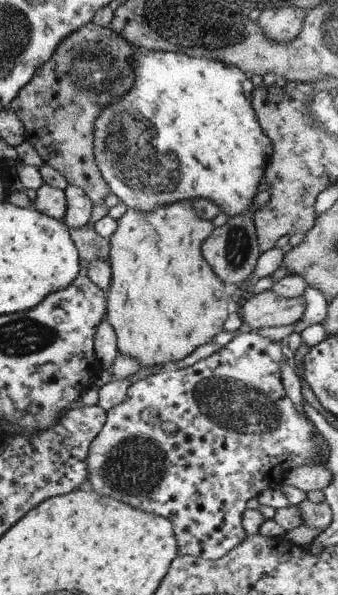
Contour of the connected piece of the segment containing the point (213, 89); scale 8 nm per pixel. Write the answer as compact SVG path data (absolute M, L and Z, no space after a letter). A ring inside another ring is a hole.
M136 49L136 52L128 58L128 64L132 68L132 74L123 86L124 89L128 89L128 92L119 95L114 102L108 101L104 105L104 108L100 110L100 116L94 120L94 130L92 130L94 162L98 167L100 177L108 185L110 193L119 198L119 202L122 202L126 208L142 212L152 212L154 208L170 206L170 204L182 202L182 200L206 198L216 204L216 207L227 218L250 215L252 200L258 193L258 185L264 178L263 168L268 164L269 156L272 154L272 144L258 126L257 118L254 110L252 110L251 92L254 89L250 78L236 66L210 58L192 57L187 54L180 54L180 52L152 52Z

